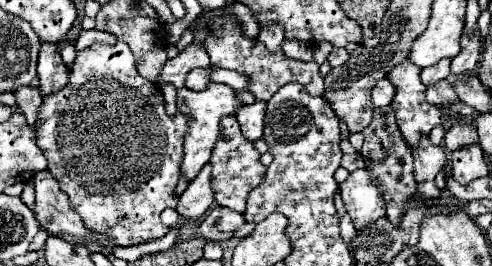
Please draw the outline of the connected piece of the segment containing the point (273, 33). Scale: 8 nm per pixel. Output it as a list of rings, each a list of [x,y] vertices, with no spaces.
[[[272,23],[272,25],[268,25],[268,27],[262,27],[262,31],[260,31],[258,37],[266,43],[266,47],[268,47],[270,51],[274,51],[274,49],[278,49],[280,43],[284,41],[284,27],[282,27],[280,23]]]

